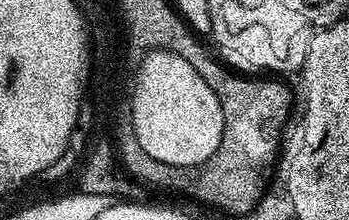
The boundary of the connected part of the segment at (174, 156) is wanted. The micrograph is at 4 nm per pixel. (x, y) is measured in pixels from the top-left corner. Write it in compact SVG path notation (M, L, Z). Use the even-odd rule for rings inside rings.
M159 51L140 71L140 91L130 91L130 112L138 145L166 165L199 168L218 149L224 122L218 97L198 77L198 69L173 51Z

